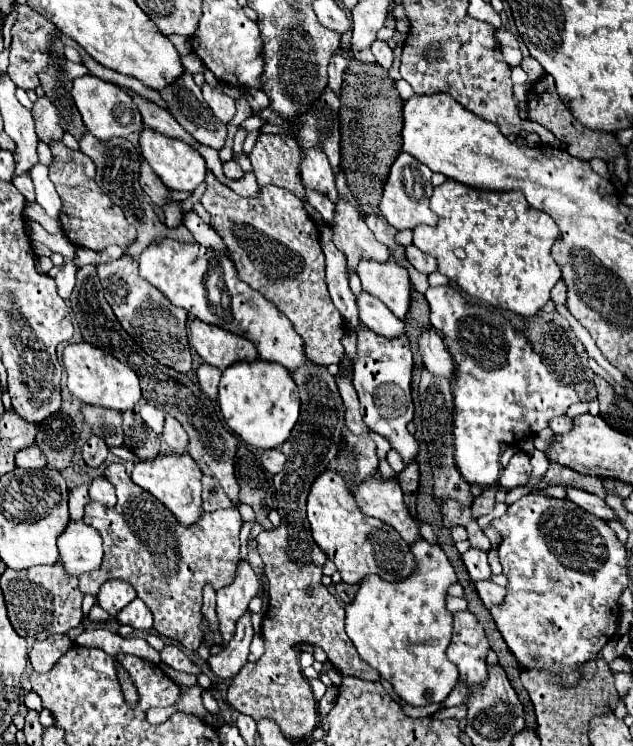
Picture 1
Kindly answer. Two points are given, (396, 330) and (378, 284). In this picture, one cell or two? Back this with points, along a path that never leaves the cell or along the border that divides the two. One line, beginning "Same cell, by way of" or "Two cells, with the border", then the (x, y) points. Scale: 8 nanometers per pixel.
Two cells, with the border (362, 290), (368, 291), (377, 299), (380, 299), (380, 302), (383, 302), (396, 318), (403, 320)

